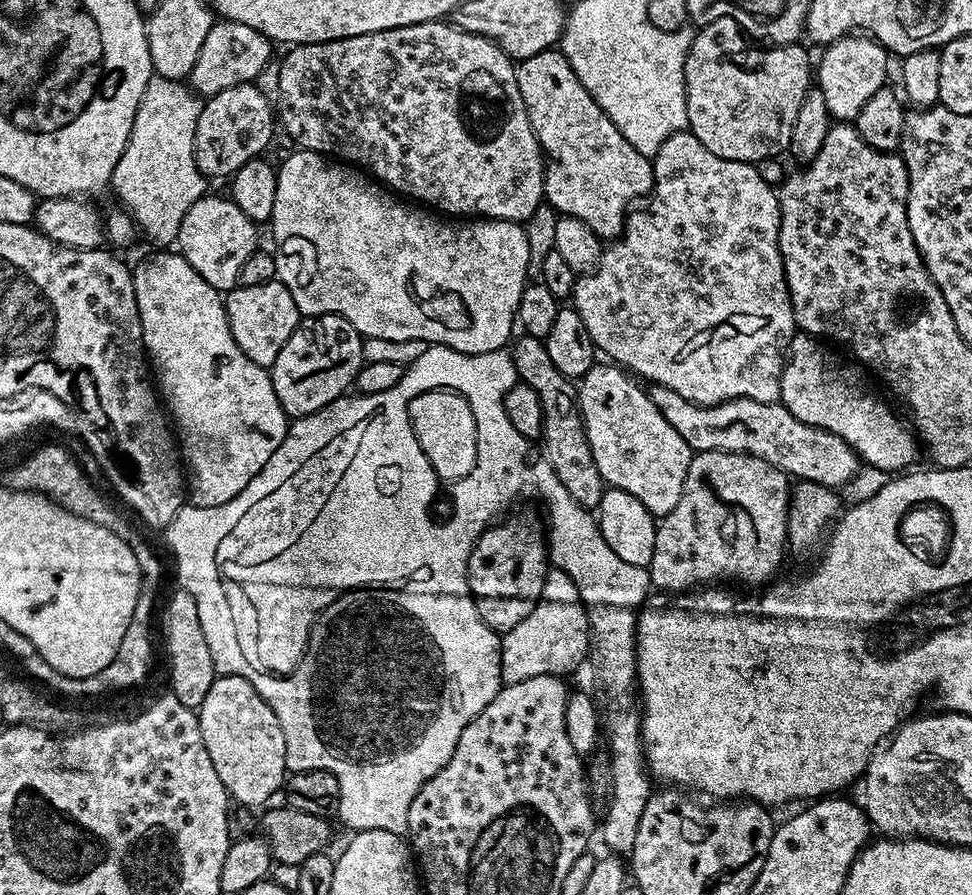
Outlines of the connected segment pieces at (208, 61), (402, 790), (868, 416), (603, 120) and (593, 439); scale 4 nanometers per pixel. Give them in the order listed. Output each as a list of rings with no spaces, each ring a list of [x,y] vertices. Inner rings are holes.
[[[233,20],[213,23],[210,34],[206,34],[206,42],[202,42],[202,50],[198,50],[198,60],[190,77],[193,92],[207,98],[226,90],[230,86],[238,86],[255,81],[256,75],[273,59],[273,41],[258,30]]]
[[[433,344],[429,346],[425,352],[418,354],[418,358],[414,358],[412,364],[405,367],[398,386],[390,386],[390,390],[382,390],[382,394],[370,394],[369,396],[345,394],[341,396],[339,400],[330,402],[328,407],[321,408],[318,412],[311,412],[309,416],[293,419],[288,425],[288,437],[280,443],[278,450],[274,450],[274,454],[268,459],[266,466],[261,472],[259,472],[233,500],[225,504],[219,504],[213,508],[197,508],[195,506],[185,506],[181,508],[180,513],[174,517],[171,524],[167,525],[168,544],[172,547],[173,554],[176,555],[176,576],[180,579],[179,587],[192,595],[194,598],[194,606],[198,606],[198,622],[202,622],[202,634],[206,634],[206,646],[210,646],[210,658],[214,662],[217,673],[221,676],[241,676],[242,678],[246,678],[246,682],[250,682],[250,686],[254,686],[254,690],[258,690],[260,697],[268,703],[270,710],[274,710],[274,714],[278,718],[278,726],[282,726],[282,734],[286,738],[286,766],[288,767],[288,772],[292,774],[306,771],[332,772],[338,780],[338,786],[340,787],[338,819],[340,818],[346,827],[352,828],[351,830],[355,830],[356,832],[386,830],[387,832],[403,833],[408,826],[410,802],[414,802],[414,796],[418,794],[418,790],[422,790],[422,786],[427,780],[434,778],[434,774],[438,774],[438,770],[442,770],[442,766],[446,766],[446,762],[450,762],[450,754],[454,754],[454,746],[458,746],[458,738],[462,738],[462,730],[466,730],[466,726],[470,726],[472,719],[478,714],[482,714],[482,710],[486,710],[486,706],[490,706],[490,702],[500,693],[502,687],[500,678],[501,637],[480,617],[476,609],[476,603],[474,602],[472,591],[468,585],[468,559],[470,558],[470,554],[474,550],[474,546],[478,542],[480,535],[483,534],[487,528],[491,528],[494,521],[499,517],[496,516],[499,512],[506,511],[511,504],[518,503],[520,499],[528,500],[533,496],[534,499],[541,500],[541,502],[548,507],[548,516],[552,519],[552,533],[547,533],[546,536],[546,547],[550,553],[551,567],[560,568],[570,576],[575,586],[577,586],[578,592],[587,608],[588,623],[591,624],[591,651],[594,653],[594,656],[596,654],[597,658],[600,659],[600,680],[604,683],[604,696],[608,699],[608,712],[606,708],[606,744],[608,740],[609,746],[612,747],[612,756],[610,755],[612,783],[610,785],[610,795],[606,800],[606,803],[608,803],[608,813],[602,816],[604,844],[608,847],[605,849],[612,854],[628,854],[631,853],[632,847],[634,846],[634,837],[638,834],[638,822],[642,818],[642,810],[646,810],[646,802],[654,791],[654,784],[650,779],[650,773],[646,763],[646,745],[642,739],[642,708],[638,703],[637,693],[634,691],[638,684],[636,679],[636,622],[638,613],[645,607],[646,601],[644,601],[644,599],[647,598],[648,592],[650,593],[650,572],[648,568],[622,562],[622,558],[618,558],[618,554],[614,554],[614,550],[610,550],[606,538],[602,538],[602,530],[600,529],[597,517],[593,515],[589,509],[578,506],[578,502],[574,502],[574,498],[570,498],[570,494],[566,491],[566,486],[562,486],[562,482],[558,482],[558,474],[554,474],[550,462],[544,459],[543,455],[538,451],[537,445],[533,443],[533,441],[527,440],[522,434],[518,434],[518,430],[514,430],[514,425],[510,423],[510,418],[506,418],[504,399],[508,391],[510,391],[516,383],[518,383],[518,377],[516,367],[512,361],[511,351],[504,350],[504,352],[499,352],[499,350],[493,350],[486,354],[474,354],[471,356],[470,354],[462,354],[453,348],[447,348],[444,344]],[[434,384],[446,384],[446,386],[462,388],[462,402],[466,404],[466,408],[468,408],[468,412],[470,412],[470,416],[472,416],[472,428],[469,429],[471,433],[470,451],[472,451],[476,457],[472,460],[472,469],[470,469],[465,476],[456,476],[456,474],[450,474],[446,478],[436,476],[436,468],[438,466],[430,466],[430,462],[426,464],[426,458],[434,458],[434,450],[420,448],[418,432],[414,432],[416,423],[410,422],[410,418],[408,418],[408,410],[410,410],[410,414],[412,414],[412,404],[414,404],[416,394],[422,392],[422,390],[426,390],[426,388],[430,388],[430,386],[434,386]],[[434,490],[456,490],[456,512],[454,512],[454,518],[449,518],[448,516],[441,518],[441,520],[433,518],[434,509],[428,505],[428,502],[430,502],[430,498],[434,498],[432,497]],[[416,550],[418,550],[420,556],[422,556],[420,562],[418,562],[418,566],[414,566],[414,552],[416,552]]]
[[[793,335],[780,375],[779,403],[788,408],[794,418],[810,426],[818,426],[830,434],[838,434],[838,438],[848,443],[865,465],[889,474],[900,474],[911,469],[911,464],[916,460],[917,433],[860,385],[859,367],[856,369],[848,364],[839,364],[832,357],[833,349],[823,346],[828,347],[817,337]]]
[[[539,52],[519,61],[516,81],[546,161],[544,200],[552,203],[560,216],[582,218],[601,241],[615,241],[624,231],[632,200],[647,197],[652,191],[651,159],[638,154],[622,138],[618,126],[606,118],[586,86],[578,82],[578,74],[574,74],[563,52]]]
[[[608,362],[602,364],[593,366],[578,384],[580,413],[598,474],[602,474],[608,488],[634,494],[653,517],[662,518],[682,498],[686,470],[694,453],[682,434],[662,418],[651,395],[643,392],[625,369]]]

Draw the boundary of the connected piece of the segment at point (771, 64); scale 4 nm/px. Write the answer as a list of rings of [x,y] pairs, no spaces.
[[[732,16],[705,24],[693,35],[684,67],[687,131],[692,132],[710,154],[718,154],[718,158],[756,164],[779,157],[787,149],[794,118],[814,84],[814,60],[808,57],[800,42],[760,48],[751,48],[748,43],[749,37]]]

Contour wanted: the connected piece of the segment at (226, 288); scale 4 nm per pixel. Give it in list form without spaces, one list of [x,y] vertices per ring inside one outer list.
[[[206,194],[186,214],[180,223],[176,235],[176,244],[181,256],[214,286],[216,291],[227,294],[239,285],[238,270],[242,270],[246,258],[258,251],[256,244],[256,230],[258,224],[252,221],[229,199],[227,195],[212,196]]]

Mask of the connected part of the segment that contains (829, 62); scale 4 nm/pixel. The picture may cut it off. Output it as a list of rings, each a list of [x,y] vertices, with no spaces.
[[[849,34],[823,49],[824,57],[818,60],[818,87],[826,98],[826,110],[833,121],[855,121],[858,110],[866,106],[872,95],[885,87],[890,53],[867,34]]]

